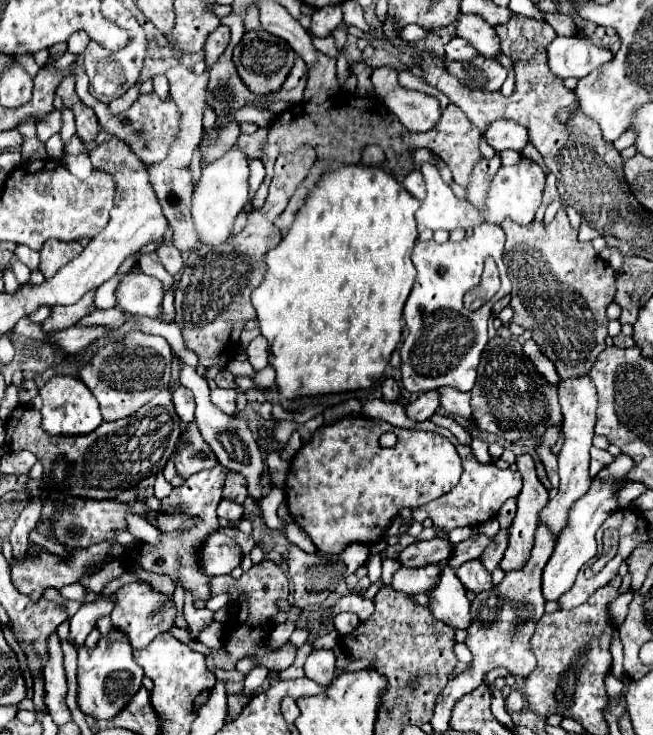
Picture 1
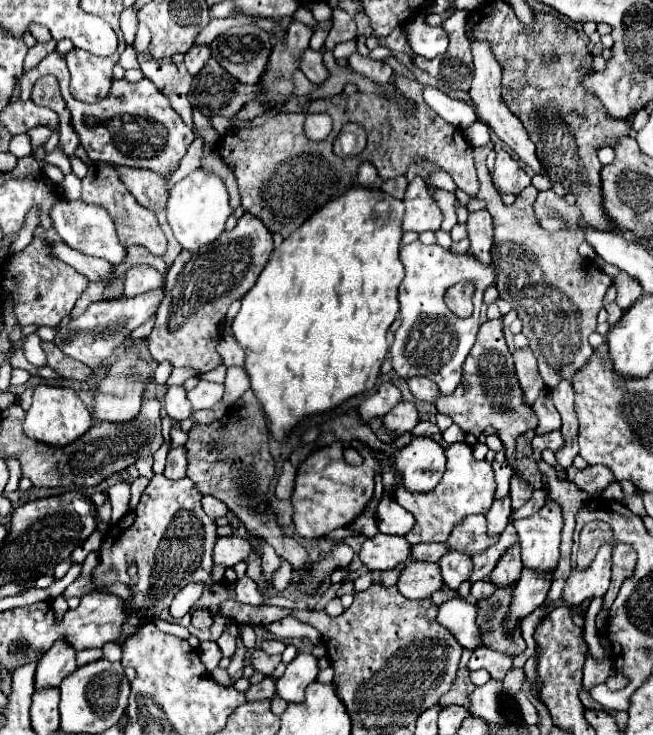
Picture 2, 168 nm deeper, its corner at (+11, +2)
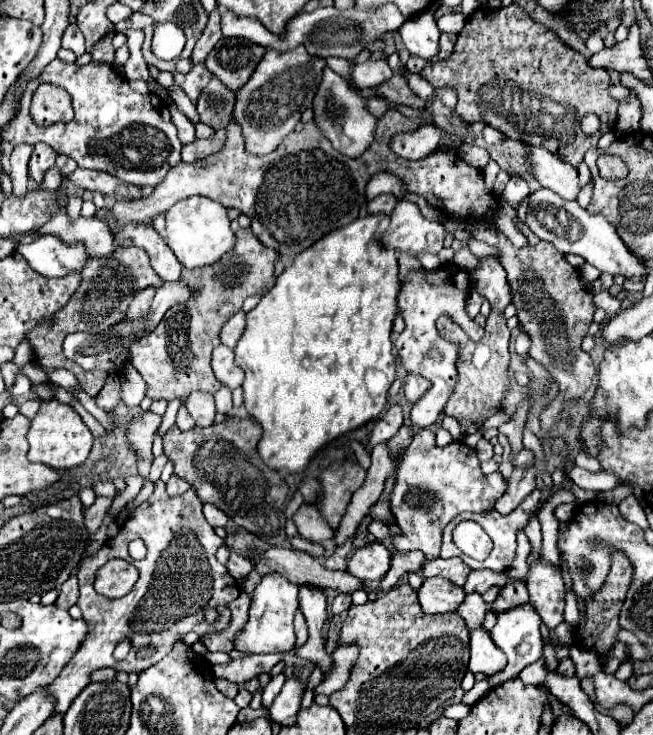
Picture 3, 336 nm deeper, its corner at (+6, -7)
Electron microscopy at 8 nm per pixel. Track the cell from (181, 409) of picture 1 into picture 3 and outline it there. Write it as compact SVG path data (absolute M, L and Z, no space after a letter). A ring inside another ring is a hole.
M181 406L179 412L177 412L177 426L179 426L181 430L193 430L193 428L195 428L195 420L191 418L191 414L187 412L185 406Z

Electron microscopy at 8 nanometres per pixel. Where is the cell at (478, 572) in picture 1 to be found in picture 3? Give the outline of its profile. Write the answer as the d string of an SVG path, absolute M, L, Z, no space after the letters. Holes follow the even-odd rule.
M435 558L435 560L425 560L423 568L421 568L421 576L423 578L433 578L433 576L441 576L447 578L455 584L465 584L465 578L471 570L467 568L467 564L463 564L459 558Z

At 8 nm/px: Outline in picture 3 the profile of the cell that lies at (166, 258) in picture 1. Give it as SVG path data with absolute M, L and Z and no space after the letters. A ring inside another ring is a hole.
M117 246L111 256L87 258L85 266L81 270L81 284L75 290L75 294L69 298L69 302L61 310L57 310L51 320L37 324L35 328L31 328L25 334L25 340L33 348L33 358L37 360L37 364L43 370L57 370L57 368L71 370L79 378L81 388L89 396L97 396L109 374L103 372L103 370L83 370L81 366L67 360L63 356L63 350L61 350L65 336L71 334L71 332L89 332L89 334L109 332L113 328L113 324L119 324L121 320L125 320L125 312L127 312L127 306L129 306L127 298L131 298L141 288L149 288L149 286L159 288L161 284L163 282L153 272L153 268L149 264L149 256L143 248L135 248L135 246L121 248L121 246Z

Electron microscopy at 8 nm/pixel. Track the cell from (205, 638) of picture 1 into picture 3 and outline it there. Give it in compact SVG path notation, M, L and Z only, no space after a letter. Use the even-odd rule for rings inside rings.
M159 480L155 482L153 496L147 502L139 504L129 514L119 534L115 538L109 538L103 544L103 548L97 550L91 558L89 556L83 558L77 572L79 592L81 592L77 606L81 608L83 620L87 622L89 630L85 640L79 644L77 652L73 654L73 658L63 668L63 672L47 686L49 694L55 698L53 714L67 712L71 702L91 682L91 674L95 670L115 668L117 672L139 674L147 670L151 664L157 664L161 658L165 658L171 652L173 644L187 632L197 632L199 636L205 636L211 630L223 630L231 622L231 612L227 610L227 606L239 596L239 588L235 584L235 578L229 576L227 568L215 560L215 552L213 554L205 552L207 544L215 544L219 548L225 542L215 534L215 530L205 520L201 506L203 502L197 498L193 490L187 490L181 496L169 496L165 492L165 484ZM135 538L141 538L147 546L145 560L133 560L127 552L129 542ZM111 558L123 558L139 570L139 580L135 588L127 596L117 600L97 596L97 592L93 590L97 568L101 568ZM207 608L219 610L219 616L213 626L205 622ZM123 640L129 640L131 644L129 656L121 662L115 662L113 650ZM147 644L153 644L157 652L143 660L135 658L137 650Z

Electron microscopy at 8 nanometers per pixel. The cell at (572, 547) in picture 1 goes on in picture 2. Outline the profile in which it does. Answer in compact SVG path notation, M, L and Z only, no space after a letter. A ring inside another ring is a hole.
M528 567L522 569L520 583L514 585L514 599L512 599L512 617L508 623L508 629L514 627L516 619L524 619L528 613L532 613L536 607L540 607L548 595L548 589L552 585L554 573L548 575L548 571L532 571Z

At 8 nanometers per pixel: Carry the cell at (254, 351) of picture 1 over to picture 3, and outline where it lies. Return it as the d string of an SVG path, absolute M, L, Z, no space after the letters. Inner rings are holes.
M221 344L213 350L213 360L211 360L211 366L213 366L217 380L231 390L235 390L243 384L243 372L241 372L241 368L235 366L233 358L235 358L233 350Z

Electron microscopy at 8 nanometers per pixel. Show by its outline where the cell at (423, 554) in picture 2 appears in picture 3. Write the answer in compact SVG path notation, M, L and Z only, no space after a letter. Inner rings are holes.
M395 552L391 558L391 568L385 574L381 586L373 592L369 592L369 600L375 600L375 594L379 590L389 590L397 584L397 580L405 574L405 572L421 572L421 564L425 562L425 556L421 556L421 552Z

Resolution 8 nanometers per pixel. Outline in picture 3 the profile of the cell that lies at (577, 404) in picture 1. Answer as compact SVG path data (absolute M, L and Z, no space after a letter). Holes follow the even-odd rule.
M535 562L529 568L527 576L527 588L529 588L529 602L535 608L535 612L541 616L543 624L553 630L557 624L561 624L563 610L565 610L565 586L561 578L561 568Z

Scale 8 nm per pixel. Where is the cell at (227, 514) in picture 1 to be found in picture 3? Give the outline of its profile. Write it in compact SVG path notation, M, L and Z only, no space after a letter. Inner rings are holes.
M205 504L203 506L203 514L205 514L205 518L207 518L207 522L213 526L213 528L217 528L217 526L225 526L227 524L227 516L225 516L225 512L221 512L217 506L213 506L213 504Z

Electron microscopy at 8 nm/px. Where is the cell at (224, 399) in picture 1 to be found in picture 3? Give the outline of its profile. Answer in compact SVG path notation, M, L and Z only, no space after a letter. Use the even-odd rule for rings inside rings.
M191 392L185 402L185 408L195 418L197 426L211 426L215 420L215 402L213 394L209 392Z

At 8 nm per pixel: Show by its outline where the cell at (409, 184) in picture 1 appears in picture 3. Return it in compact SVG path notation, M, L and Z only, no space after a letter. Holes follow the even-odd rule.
M381 194L377 198L373 198L369 204L367 204L367 214L389 214L393 212L395 208L395 196L391 194Z

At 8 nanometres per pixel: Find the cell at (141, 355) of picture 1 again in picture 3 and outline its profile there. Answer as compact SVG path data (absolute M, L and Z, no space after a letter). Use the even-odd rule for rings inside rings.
M146 411L143 416L137 416L135 420L131 420L125 436L131 442L131 448L135 450L135 454L139 454L141 458L153 460L151 444L153 444L153 434L157 432L159 424L161 424L161 416L151 411Z

